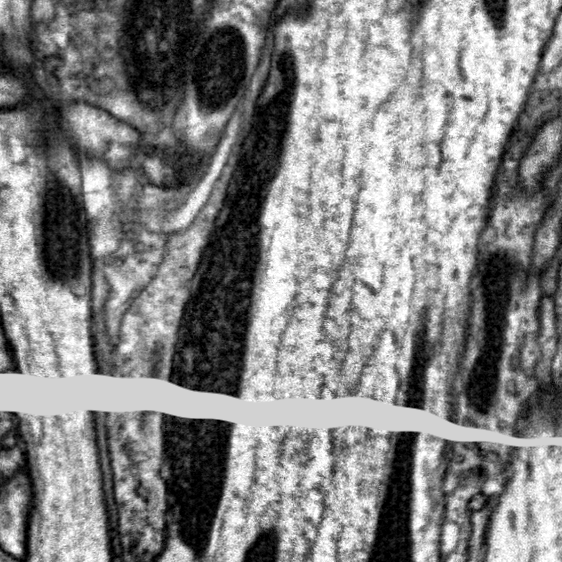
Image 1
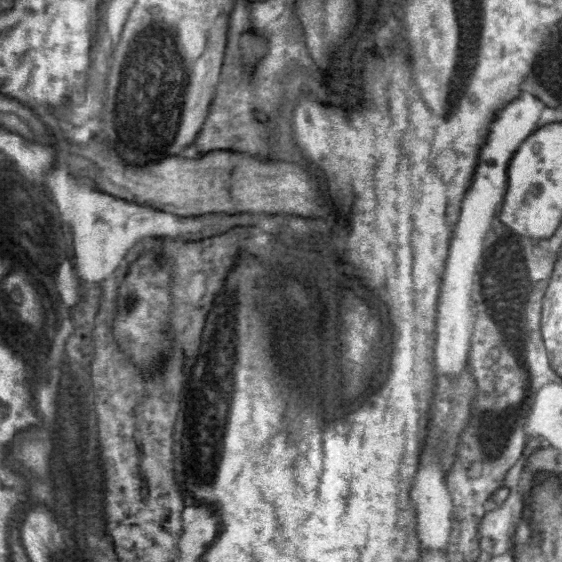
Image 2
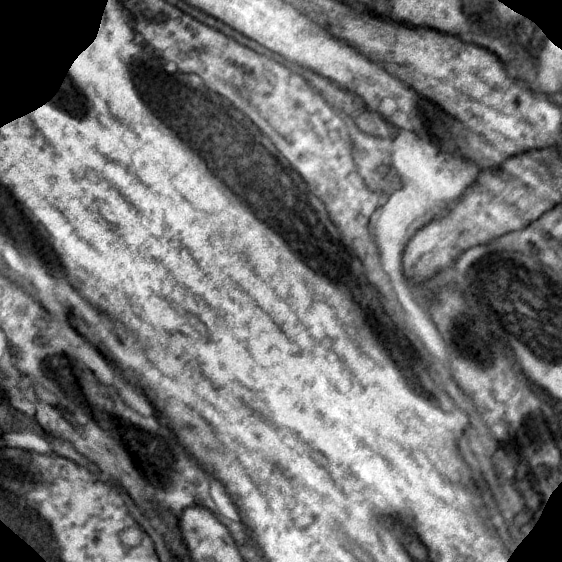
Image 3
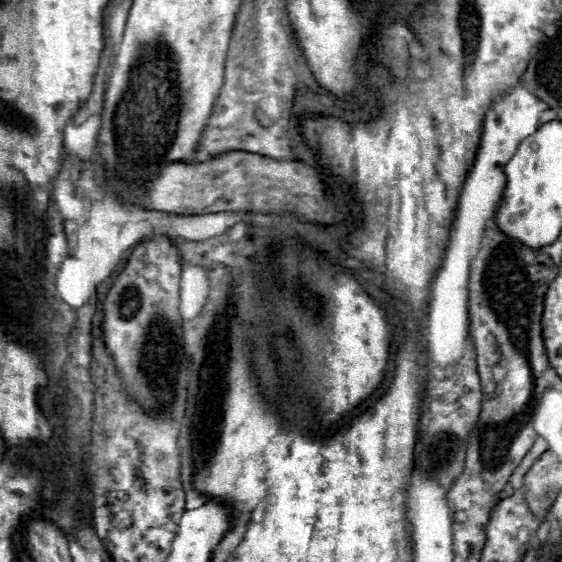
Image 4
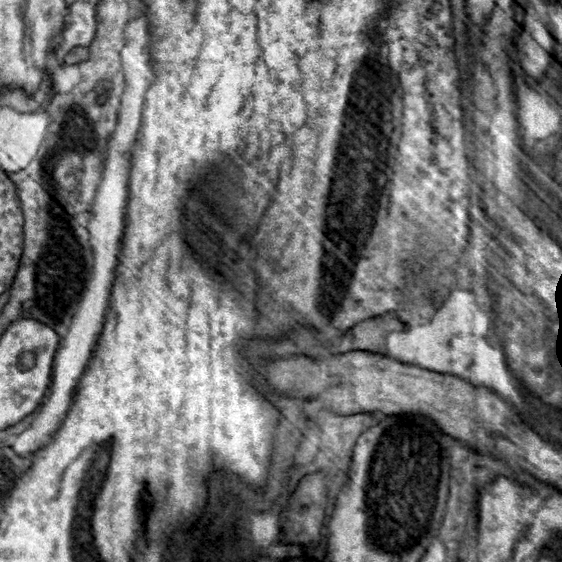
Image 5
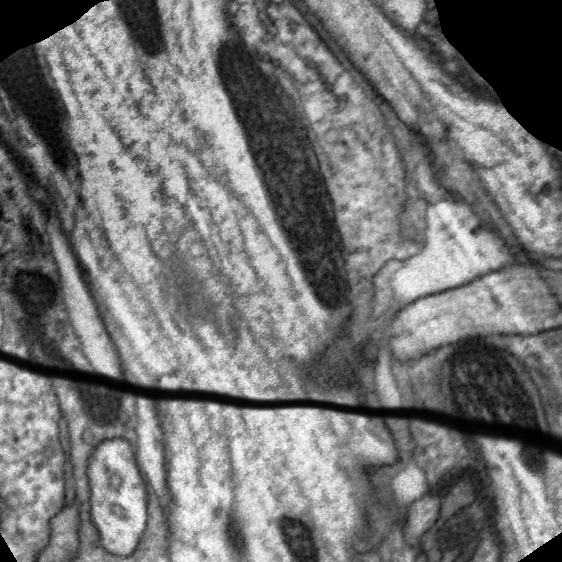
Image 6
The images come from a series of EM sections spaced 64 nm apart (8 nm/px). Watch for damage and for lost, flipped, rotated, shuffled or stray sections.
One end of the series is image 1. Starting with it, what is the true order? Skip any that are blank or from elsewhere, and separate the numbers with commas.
1, 3, 6, 5, 2, 4

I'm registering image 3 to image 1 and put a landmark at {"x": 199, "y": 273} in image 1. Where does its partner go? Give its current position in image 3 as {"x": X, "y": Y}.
{"x": 328, "y": 211}

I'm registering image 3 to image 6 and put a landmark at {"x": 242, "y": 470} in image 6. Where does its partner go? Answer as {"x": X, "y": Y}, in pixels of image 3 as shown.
{"x": 316, "y": 480}

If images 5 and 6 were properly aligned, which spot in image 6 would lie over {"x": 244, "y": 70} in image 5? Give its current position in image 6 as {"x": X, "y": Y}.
{"x": 131, "y": 135}

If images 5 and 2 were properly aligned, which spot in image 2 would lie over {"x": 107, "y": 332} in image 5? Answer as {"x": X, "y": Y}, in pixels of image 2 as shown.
{"x": 453, "y": 223}

